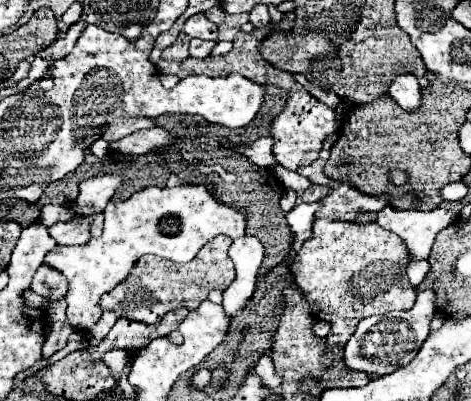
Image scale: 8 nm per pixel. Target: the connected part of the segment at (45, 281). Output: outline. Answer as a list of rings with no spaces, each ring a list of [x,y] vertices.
[[[43,264],[37,270],[37,274],[33,276],[31,290],[35,294],[41,294],[43,298],[47,298],[49,302],[55,302],[55,300],[61,300],[67,296],[67,280],[61,272]]]

